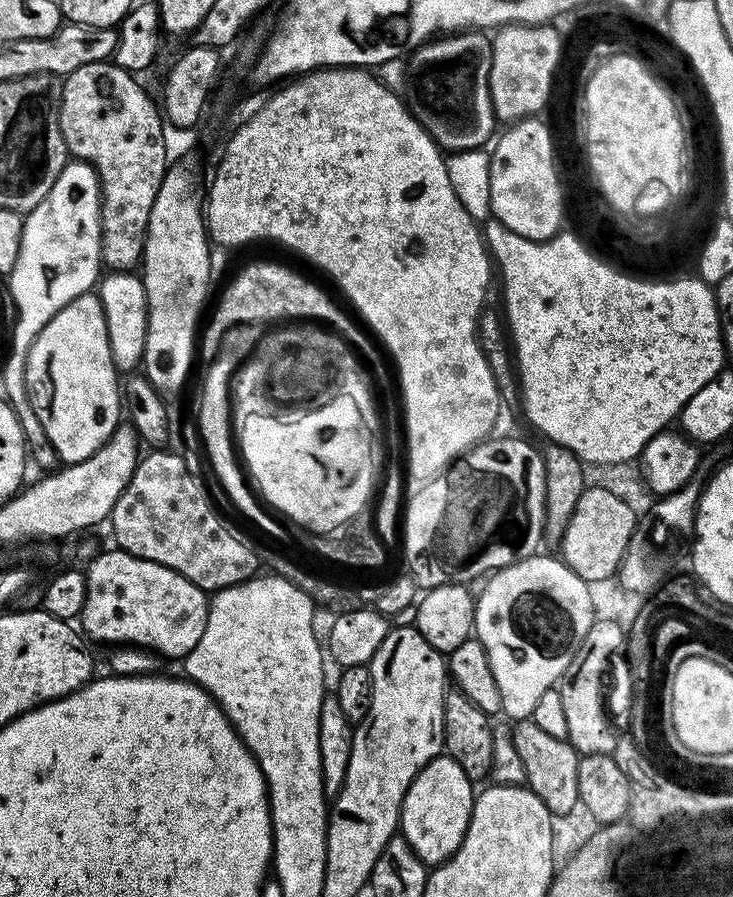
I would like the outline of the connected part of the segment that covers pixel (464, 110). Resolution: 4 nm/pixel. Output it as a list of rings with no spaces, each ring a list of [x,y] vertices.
[[[461,30],[451,34],[441,34],[426,44],[420,45],[411,53],[410,61],[412,60],[412,72],[410,68],[410,76],[416,79],[416,108],[414,104],[414,115],[423,128],[432,136],[432,140],[440,147],[445,153],[457,154],[472,149],[483,149],[487,140],[493,139],[494,133],[498,128],[498,121],[496,119],[496,112],[493,110],[492,99],[490,98],[490,70],[489,66],[492,64],[492,36],[484,30]]]

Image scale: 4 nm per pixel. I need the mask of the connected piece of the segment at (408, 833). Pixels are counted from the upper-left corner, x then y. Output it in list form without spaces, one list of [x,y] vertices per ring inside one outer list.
[[[448,755],[435,756],[414,778],[400,811],[399,831],[404,840],[410,842],[414,854],[423,864],[443,864],[462,846],[462,838],[470,826],[473,781],[468,779],[466,770],[458,766]]]

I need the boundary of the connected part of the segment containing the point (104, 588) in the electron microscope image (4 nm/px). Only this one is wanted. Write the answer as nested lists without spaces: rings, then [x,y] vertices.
[[[121,550],[113,551],[97,551],[95,558],[87,561],[86,602],[78,617],[83,635],[89,641],[97,640],[100,644],[108,644],[107,646],[147,648],[161,658],[169,656],[176,662],[183,661],[184,657],[190,654],[190,650],[198,646],[202,633],[206,631],[209,593],[188,581],[182,574],[167,568],[166,565],[146,561]]]

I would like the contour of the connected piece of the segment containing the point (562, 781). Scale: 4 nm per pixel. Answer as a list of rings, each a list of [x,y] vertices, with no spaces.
[[[532,718],[519,721],[512,728],[512,737],[514,747],[522,757],[522,766],[526,766],[527,787],[531,788],[538,798],[542,798],[542,802],[552,811],[552,815],[566,815],[574,810],[575,804],[580,802],[578,794],[580,753],[567,739],[546,734]]]

